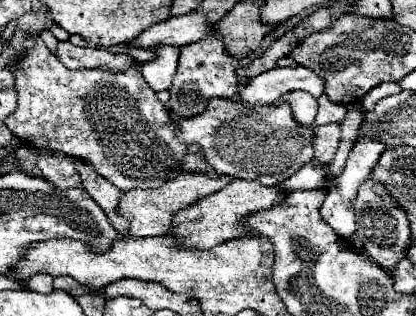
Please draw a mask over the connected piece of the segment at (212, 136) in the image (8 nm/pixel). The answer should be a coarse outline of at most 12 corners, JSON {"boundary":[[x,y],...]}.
{"boundary":[[211,99],[179,119],[217,173],[267,187],[315,157],[287,103]]}

